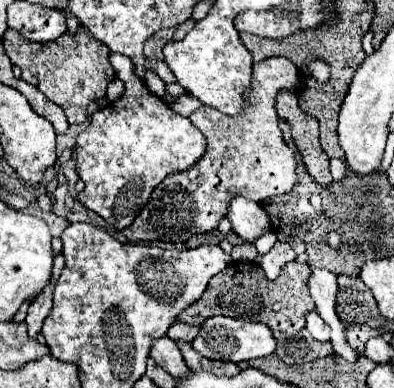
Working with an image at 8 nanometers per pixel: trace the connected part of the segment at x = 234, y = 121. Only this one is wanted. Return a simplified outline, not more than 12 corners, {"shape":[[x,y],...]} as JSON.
{"shape":[[253,64],[245,108],[189,120],[207,152],[169,174],[123,234],[185,242],[215,230],[235,194],[297,184],[275,96],[297,66]]}

